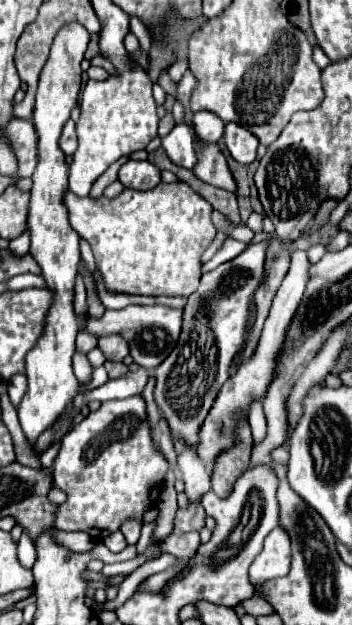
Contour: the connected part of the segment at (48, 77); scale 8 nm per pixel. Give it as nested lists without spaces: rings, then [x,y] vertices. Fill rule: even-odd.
[[[68,22],[58,30],[48,62],[40,72],[36,108],[34,108],[34,128],[38,134],[38,166],[32,174],[32,198],[28,214],[28,232],[30,232],[30,254],[42,270],[46,288],[54,294],[52,306],[46,316],[46,326],[36,346],[26,354],[26,378],[28,390],[18,406],[18,418],[28,440],[36,440],[66,408],[66,404],[78,392],[78,380],[72,372],[72,354],[76,352],[76,334],[78,322],[72,310],[74,300],[74,282],[78,276],[80,264],[80,238],[72,230],[62,202],[62,194],[68,188],[68,164],[66,156],[58,146],[62,126],[70,118],[72,108],[78,102],[82,60],[90,42],[90,32],[80,22]]]

